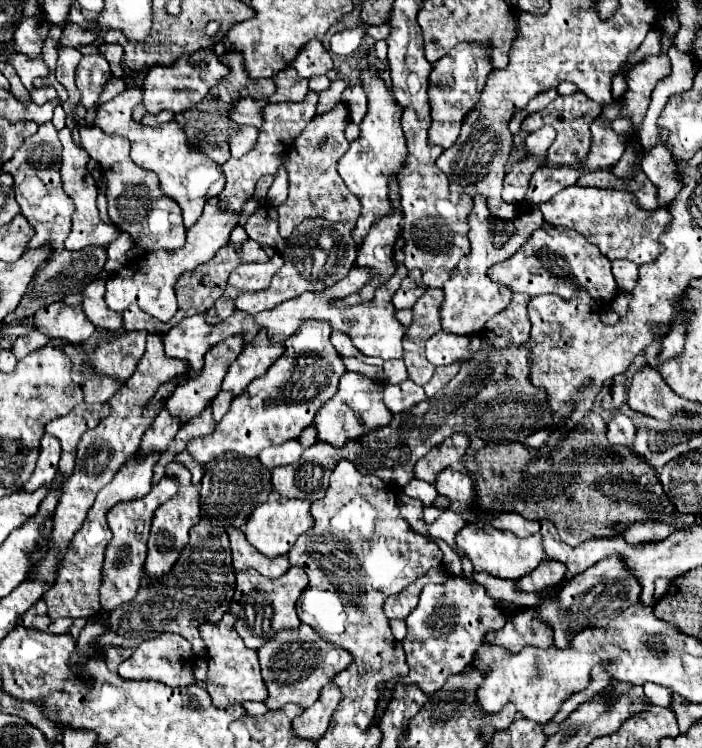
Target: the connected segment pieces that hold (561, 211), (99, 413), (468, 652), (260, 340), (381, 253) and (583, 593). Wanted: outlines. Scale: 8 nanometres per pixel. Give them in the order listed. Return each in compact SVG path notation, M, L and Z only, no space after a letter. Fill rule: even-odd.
M569 186L547 204L541 204L539 210L551 226L565 226L583 234L591 244L595 244L603 256L613 256L609 260L627 258L635 264L647 264L659 256L663 246L659 244L659 234L667 230L671 220L665 208L659 210L641 210L635 206L635 196L623 190L601 190L601 188L581 188Z
M79 404L75 406L67 416L55 418L45 426L45 432L59 438L61 440L61 462L59 462L59 470L65 476L71 476L73 466L75 466L75 452L77 452L77 444L81 440L81 436L95 428L99 424L101 418L107 416L107 412L111 410L111 406L105 404Z
M449 576L445 584L427 584L421 590L419 604L405 622L407 636L403 640L403 648L409 674L401 680L387 682L387 688L395 688L395 684L415 684L425 694L433 694L451 674L461 672L473 660L487 632L503 628L507 612L497 604L497 600L487 596L481 584L469 584L459 576Z
M257 332L257 336L247 342L243 352L231 362L221 388L239 396L249 382L257 376L263 376L283 352L285 344L275 344L273 340L267 340L267 332Z
M391 180L391 188L389 188L389 194L387 194L387 196L389 196L389 200L391 200L391 210L393 210L393 212L387 212L387 216L383 216L379 222L375 222L375 224L371 226L369 234L365 236L365 240L363 240L363 244L361 244L361 248L359 248L359 252L357 252L357 262L355 262L355 266L369 268L371 274L373 274L373 278L371 278L359 292L355 292L355 294L351 294L351 296L347 296L347 298L337 300L335 304L339 304L339 306L363 304L363 302L373 300L375 290L377 290L383 282L387 282L387 278L391 278L391 276L395 274L397 262L393 260L393 256L395 256L395 254L393 254L393 248L395 248L395 240L399 240L399 236L401 236L401 220L403 220L403 212L401 212L401 208L399 208L399 184L397 184L397 180Z
M611 556L607 560L601 560L599 564L591 566L581 576L575 576L573 580L567 580L559 586L557 594L553 598L543 598L537 612L545 622L553 628L553 644L557 648L567 648L567 632L577 634L577 630L571 630L567 624L591 624L591 626L607 626L611 618L615 618L619 612L627 610L629 606L639 602L641 584L623 568L623 560L619 556Z

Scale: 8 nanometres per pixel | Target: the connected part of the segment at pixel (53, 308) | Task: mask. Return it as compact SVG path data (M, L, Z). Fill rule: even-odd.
M53 302L47 308L41 308L33 316L33 324L49 338L61 338L69 344L83 344L97 330L85 316L81 304L69 306L63 302Z

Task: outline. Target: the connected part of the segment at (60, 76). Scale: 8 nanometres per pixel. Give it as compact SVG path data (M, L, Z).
M59 46L59 60L57 60L57 70L55 70L55 78L59 84L65 86L65 90L69 92L69 98L63 102L63 110L67 114L67 126L73 130L75 142L79 142L79 122L73 120L73 112L75 112L75 104L79 104L81 96L79 90L75 86L75 68L81 60L81 52L75 48L61 48Z

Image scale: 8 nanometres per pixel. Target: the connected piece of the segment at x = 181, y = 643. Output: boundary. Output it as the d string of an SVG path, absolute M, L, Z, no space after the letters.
M161 634L153 640L139 644L139 648L133 650L133 656L119 666L118 674L127 680L157 680L170 687L191 686L197 682L193 676L193 656L193 648L183 636Z

